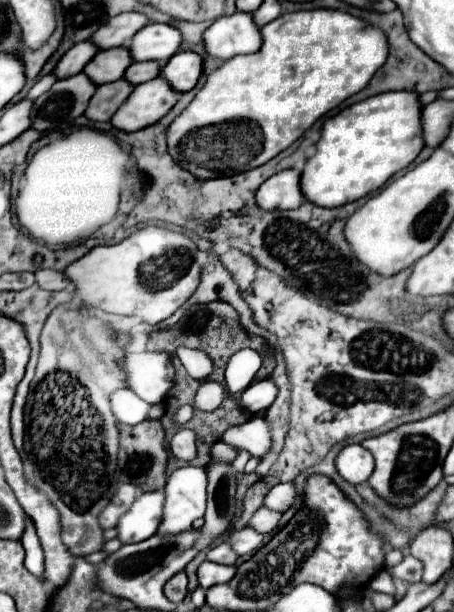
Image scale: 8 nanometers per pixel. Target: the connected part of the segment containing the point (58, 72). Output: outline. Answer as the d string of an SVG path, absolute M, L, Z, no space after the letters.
M89 40L81 42L81 44L75 44L73 48L69 48L61 60L55 64L53 68L53 74L63 80L63 78L69 78L69 76L75 76L83 70L83 66L97 54L97 48L93 48L93 44Z

